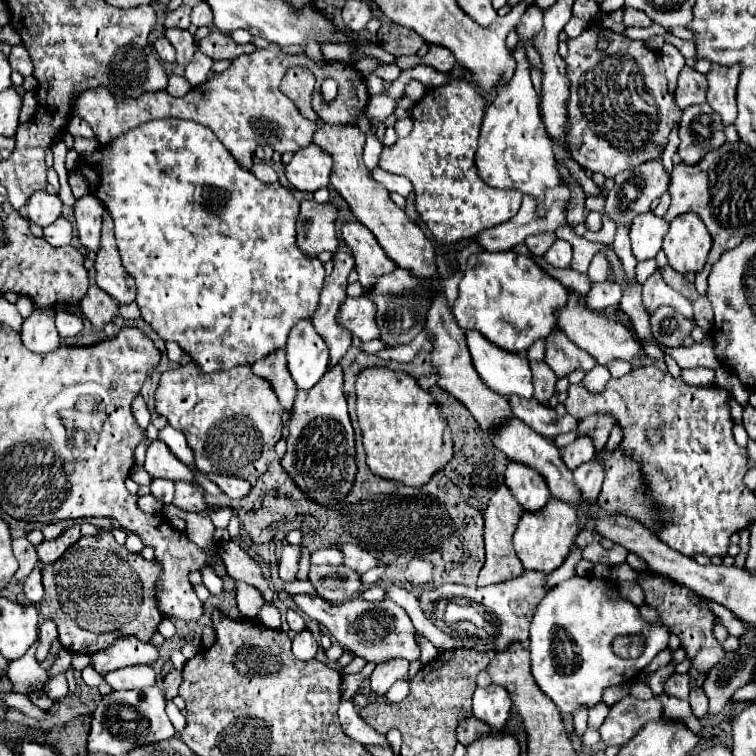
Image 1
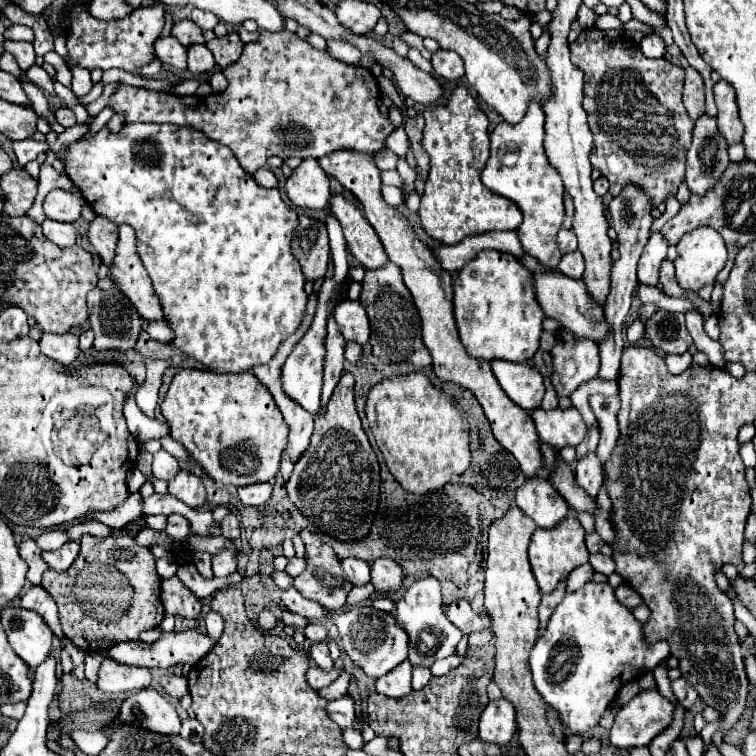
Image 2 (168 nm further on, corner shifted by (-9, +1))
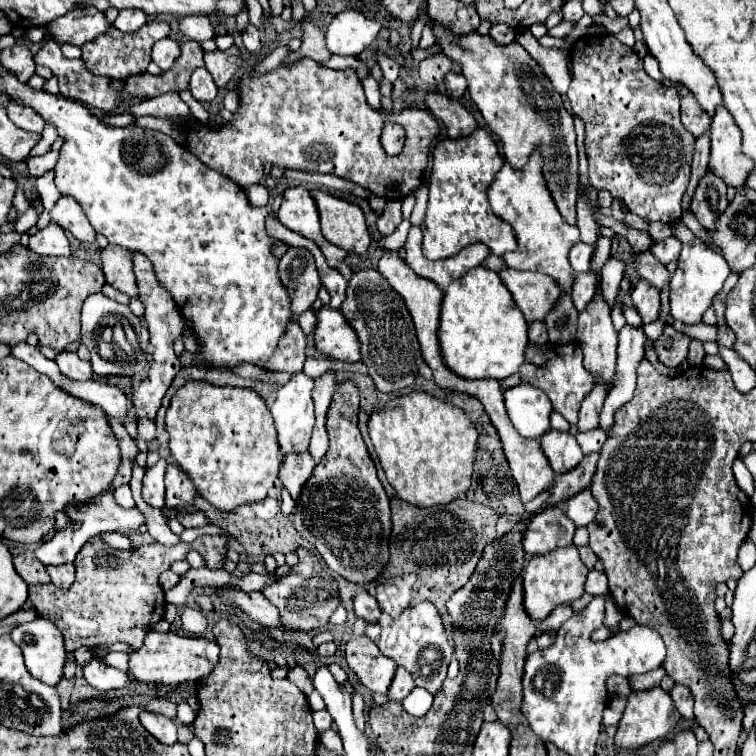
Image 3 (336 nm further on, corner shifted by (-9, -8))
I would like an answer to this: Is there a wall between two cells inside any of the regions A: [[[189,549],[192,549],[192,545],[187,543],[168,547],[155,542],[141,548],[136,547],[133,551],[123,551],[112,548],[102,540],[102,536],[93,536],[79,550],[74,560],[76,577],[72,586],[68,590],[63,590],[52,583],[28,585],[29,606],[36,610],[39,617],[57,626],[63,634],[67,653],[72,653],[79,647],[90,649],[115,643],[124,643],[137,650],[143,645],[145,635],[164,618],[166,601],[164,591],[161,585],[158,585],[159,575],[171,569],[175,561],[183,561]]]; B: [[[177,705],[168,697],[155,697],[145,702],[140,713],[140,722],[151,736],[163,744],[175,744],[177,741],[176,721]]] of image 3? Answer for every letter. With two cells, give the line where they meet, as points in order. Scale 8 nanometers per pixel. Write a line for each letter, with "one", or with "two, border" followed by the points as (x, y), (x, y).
A: one
B: two, border (142, 711), (160, 713), (173, 721)

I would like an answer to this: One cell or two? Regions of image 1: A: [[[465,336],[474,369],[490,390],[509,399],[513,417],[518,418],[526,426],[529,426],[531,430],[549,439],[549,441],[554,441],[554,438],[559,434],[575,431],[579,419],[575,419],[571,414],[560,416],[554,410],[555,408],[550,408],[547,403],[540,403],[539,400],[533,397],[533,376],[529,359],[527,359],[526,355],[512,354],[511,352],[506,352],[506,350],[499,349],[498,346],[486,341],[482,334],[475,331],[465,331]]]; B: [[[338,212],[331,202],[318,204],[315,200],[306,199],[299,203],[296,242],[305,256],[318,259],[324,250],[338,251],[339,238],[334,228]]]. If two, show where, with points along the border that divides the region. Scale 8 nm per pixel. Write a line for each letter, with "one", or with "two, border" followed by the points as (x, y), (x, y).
A: two, border (532, 397), (524, 398), (512, 395), (509, 399)
B: one

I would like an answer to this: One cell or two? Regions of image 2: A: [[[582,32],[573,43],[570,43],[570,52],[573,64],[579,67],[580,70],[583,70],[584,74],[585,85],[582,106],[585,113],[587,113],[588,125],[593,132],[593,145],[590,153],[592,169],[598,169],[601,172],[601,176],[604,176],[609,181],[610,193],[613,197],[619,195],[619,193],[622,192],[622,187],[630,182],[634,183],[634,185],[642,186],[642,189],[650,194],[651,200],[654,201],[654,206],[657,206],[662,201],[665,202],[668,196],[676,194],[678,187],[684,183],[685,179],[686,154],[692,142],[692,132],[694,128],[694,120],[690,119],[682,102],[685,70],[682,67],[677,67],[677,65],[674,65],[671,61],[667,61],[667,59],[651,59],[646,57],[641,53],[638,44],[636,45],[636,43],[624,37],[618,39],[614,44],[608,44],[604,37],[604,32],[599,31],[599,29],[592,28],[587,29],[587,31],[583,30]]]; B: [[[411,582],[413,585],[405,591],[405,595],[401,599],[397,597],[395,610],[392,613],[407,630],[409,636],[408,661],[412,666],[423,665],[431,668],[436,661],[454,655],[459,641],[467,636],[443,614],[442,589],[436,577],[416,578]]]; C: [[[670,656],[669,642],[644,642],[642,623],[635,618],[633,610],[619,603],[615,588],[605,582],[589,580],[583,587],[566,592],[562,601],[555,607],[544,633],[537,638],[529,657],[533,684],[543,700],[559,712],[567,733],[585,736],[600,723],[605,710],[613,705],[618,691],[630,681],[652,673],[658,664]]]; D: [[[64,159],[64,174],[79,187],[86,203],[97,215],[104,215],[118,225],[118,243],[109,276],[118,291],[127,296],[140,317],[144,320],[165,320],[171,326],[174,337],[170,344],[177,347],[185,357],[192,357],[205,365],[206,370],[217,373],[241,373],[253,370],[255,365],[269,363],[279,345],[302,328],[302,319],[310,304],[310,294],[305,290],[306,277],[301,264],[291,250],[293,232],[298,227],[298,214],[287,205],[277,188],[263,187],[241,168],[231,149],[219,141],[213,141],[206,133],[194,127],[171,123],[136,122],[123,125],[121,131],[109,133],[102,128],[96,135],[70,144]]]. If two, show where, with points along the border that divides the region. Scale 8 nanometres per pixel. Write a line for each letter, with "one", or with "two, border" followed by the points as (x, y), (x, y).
A: one
B: one
C: one
D: two, border (118, 226), (126, 223), (134, 230), (136, 252), (148, 272), (164, 319)

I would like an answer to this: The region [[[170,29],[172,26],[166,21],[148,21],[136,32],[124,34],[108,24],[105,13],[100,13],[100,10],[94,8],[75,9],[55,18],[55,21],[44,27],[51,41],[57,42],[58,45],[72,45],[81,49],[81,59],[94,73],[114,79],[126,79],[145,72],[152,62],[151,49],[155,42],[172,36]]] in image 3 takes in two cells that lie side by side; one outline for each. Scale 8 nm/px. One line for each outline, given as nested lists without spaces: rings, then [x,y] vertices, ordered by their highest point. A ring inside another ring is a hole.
[[[78,8],[44,27],[51,41],[58,45],[72,45],[81,49],[85,42],[95,40],[110,29],[105,13],[94,8]]]
[[[148,21],[136,32],[124,34],[111,25],[105,34],[101,34],[95,40],[85,42],[81,46],[81,59],[94,73],[108,78],[126,79],[133,75],[142,74],[152,62],[151,49],[153,49],[155,42],[172,36],[172,32],[169,32],[170,29],[172,26],[166,21]]]

